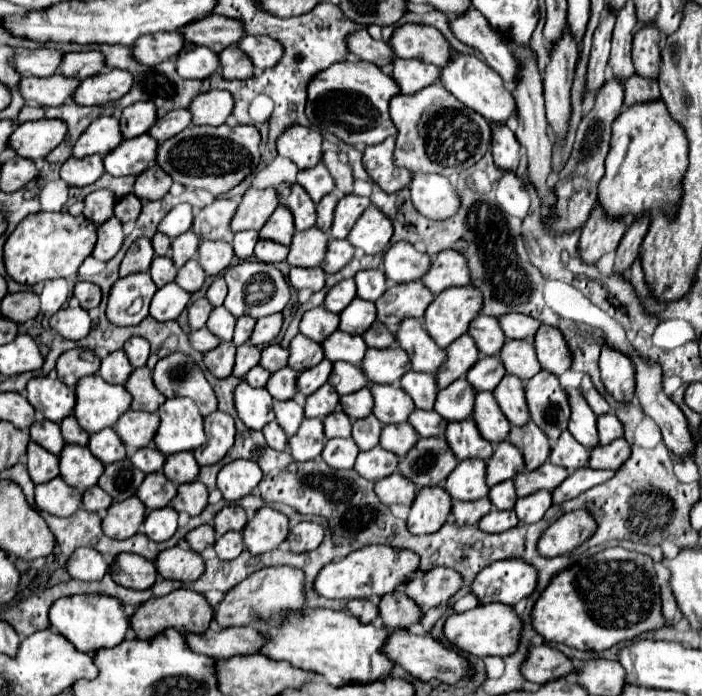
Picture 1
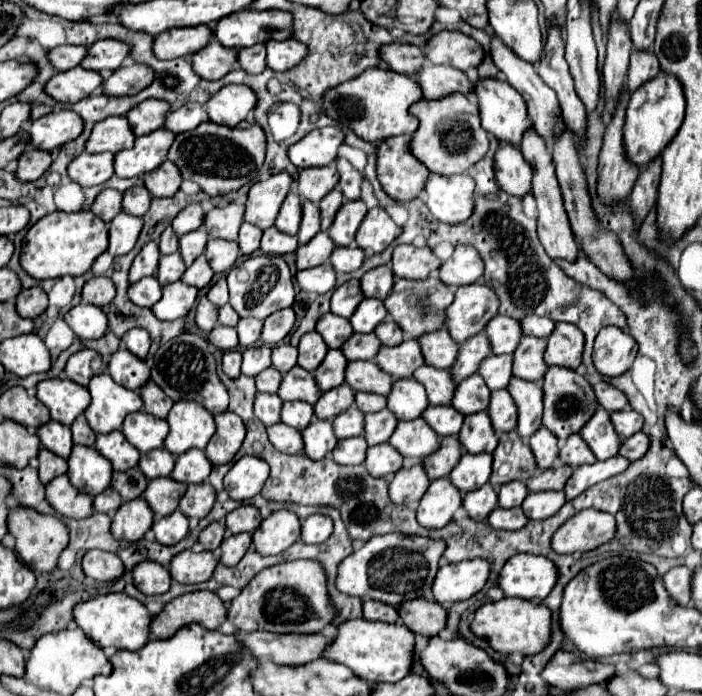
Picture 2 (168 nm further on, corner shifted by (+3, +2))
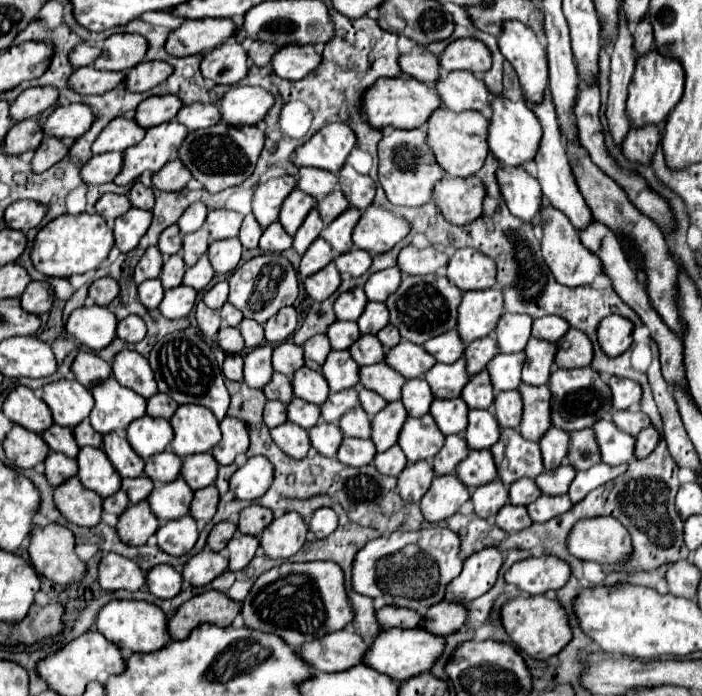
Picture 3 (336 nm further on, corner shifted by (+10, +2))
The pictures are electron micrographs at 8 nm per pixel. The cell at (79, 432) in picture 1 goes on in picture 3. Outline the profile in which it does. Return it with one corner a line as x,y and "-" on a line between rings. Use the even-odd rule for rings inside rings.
83,420
75,430
73,430
73,434
75,434
75,440
77,440
77,444
83,448
83,446
103,446
103,436
99,434
99,432
95,432
93,430
93,426
89,424
89,420

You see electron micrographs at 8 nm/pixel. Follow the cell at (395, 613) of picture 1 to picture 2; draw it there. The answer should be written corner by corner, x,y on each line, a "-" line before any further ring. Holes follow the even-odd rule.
426,598
406,600
396,606
400,620
414,632
422,636
436,636
446,626
446,608

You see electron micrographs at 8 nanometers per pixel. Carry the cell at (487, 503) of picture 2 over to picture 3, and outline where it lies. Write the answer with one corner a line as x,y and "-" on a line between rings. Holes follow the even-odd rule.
493,480
481,488
477,488
471,494
471,500
475,504
475,514
479,514
481,518
493,518
499,508
509,502
509,490
505,488
505,484
501,480

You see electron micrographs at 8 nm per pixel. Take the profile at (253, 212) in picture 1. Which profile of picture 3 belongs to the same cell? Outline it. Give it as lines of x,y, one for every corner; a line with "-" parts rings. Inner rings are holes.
293,176
271,178
267,182
257,184
253,194
253,214
261,228
267,228
279,218
279,210
283,200
295,190
297,180

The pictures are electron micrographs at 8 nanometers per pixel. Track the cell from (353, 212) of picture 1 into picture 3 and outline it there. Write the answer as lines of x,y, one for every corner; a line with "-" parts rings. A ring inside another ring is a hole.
347,208
337,220
333,220
333,224
323,228
321,238
325,238
331,244
335,254
345,254
353,248
351,232
359,222
359,218
361,218
361,212
357,208

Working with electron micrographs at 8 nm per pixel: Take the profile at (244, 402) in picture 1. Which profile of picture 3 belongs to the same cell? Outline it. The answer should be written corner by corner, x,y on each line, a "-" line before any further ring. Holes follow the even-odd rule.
267,402
265,404
265,412
263,412
263,418
265,418
265,424
269,428
275,428
275,426
281,426
287,422
287,406
281,404
281,402

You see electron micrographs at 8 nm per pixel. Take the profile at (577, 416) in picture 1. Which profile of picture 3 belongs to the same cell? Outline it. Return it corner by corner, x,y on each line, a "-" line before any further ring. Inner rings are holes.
599,420
593,430
597,432
597,444
601,448
601,460
605,464
629,464
635,458
635,438
619,430
613,422

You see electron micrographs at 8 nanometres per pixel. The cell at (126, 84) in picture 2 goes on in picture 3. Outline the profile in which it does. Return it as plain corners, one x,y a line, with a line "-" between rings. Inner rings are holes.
151,60
151,62
141,62
137,64
137,68
133,68
127,74
125,86
131,92
147,92
151,88
155,88
157,84
165,82
169,76
173,74
173,66
161,60

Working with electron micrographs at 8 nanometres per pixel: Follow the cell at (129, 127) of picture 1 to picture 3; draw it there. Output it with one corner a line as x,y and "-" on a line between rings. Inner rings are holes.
173,94
151,96
139,104
135,120
143,128
151,128
151,126
173,120
181,108
183,108
183,102
179,96
173,96

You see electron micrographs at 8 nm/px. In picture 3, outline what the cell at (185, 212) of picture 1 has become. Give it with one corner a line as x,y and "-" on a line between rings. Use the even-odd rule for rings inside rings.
191,204
179,218
179,228
183,234
189,234
189,232
195,232
199,230
203,224
205,224
205,218
207,218
207,206
205,204

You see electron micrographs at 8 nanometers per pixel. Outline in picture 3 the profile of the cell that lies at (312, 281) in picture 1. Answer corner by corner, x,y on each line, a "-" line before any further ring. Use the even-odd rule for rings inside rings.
333,262
329,264
329,268
323,268
321,272
317,272
317,276
309,276
309,280
303,282
307,294
315,302
323,302
325,298
329,298
339,288
339,284
341,284
341,276

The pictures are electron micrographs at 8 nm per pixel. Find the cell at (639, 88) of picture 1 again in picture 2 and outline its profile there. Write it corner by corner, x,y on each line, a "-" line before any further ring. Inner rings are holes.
652,50
648,52
632,52
630,56
630,68
628,68
628,78
626,78
626,90
632,94
636,88
640,88
644,82
656,78
660,72
656,54

